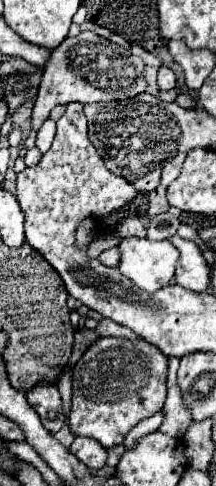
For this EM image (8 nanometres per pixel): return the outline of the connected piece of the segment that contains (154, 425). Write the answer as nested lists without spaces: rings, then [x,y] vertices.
[[[158,412],[158,414],[154,414],[152,418],[146,418],[146,420],[142,420],[128,436],[126,436],[126,440],[124,440],[124,446],[126,448],[132,448],[140,438],[144,438],[146,434],[150,434],[150,432],[154,432],[154,430],[158,430],[158,426],[160,426],[160,422],[162,422],[162,412]]]

